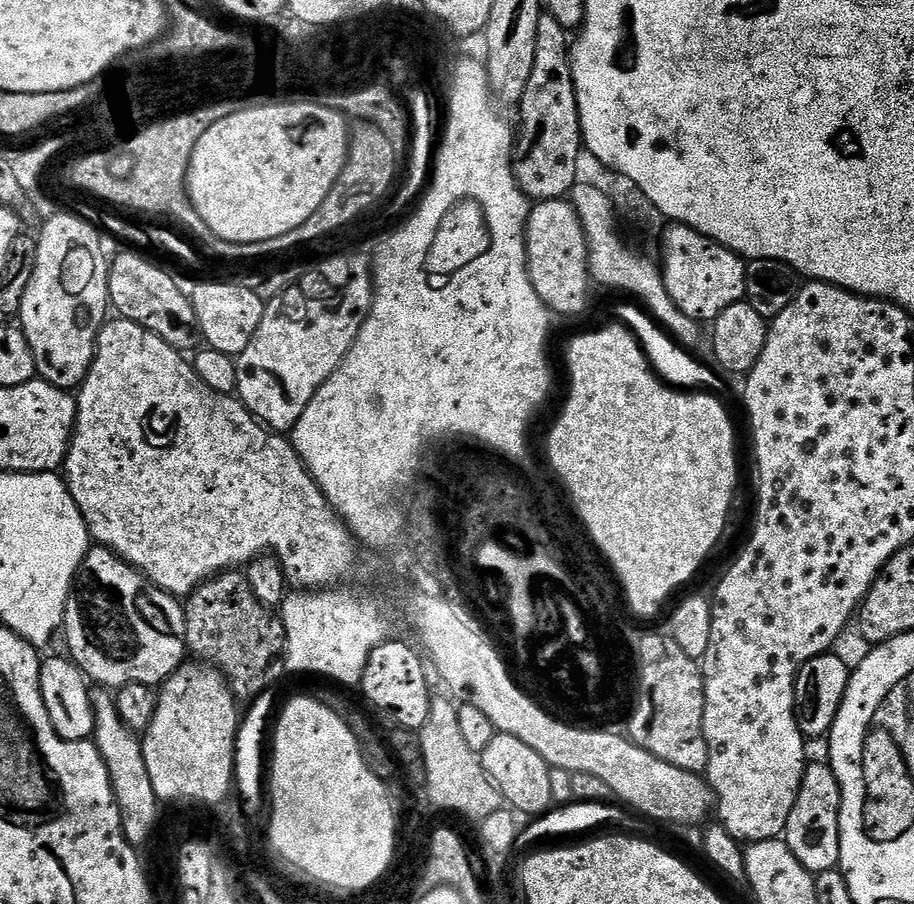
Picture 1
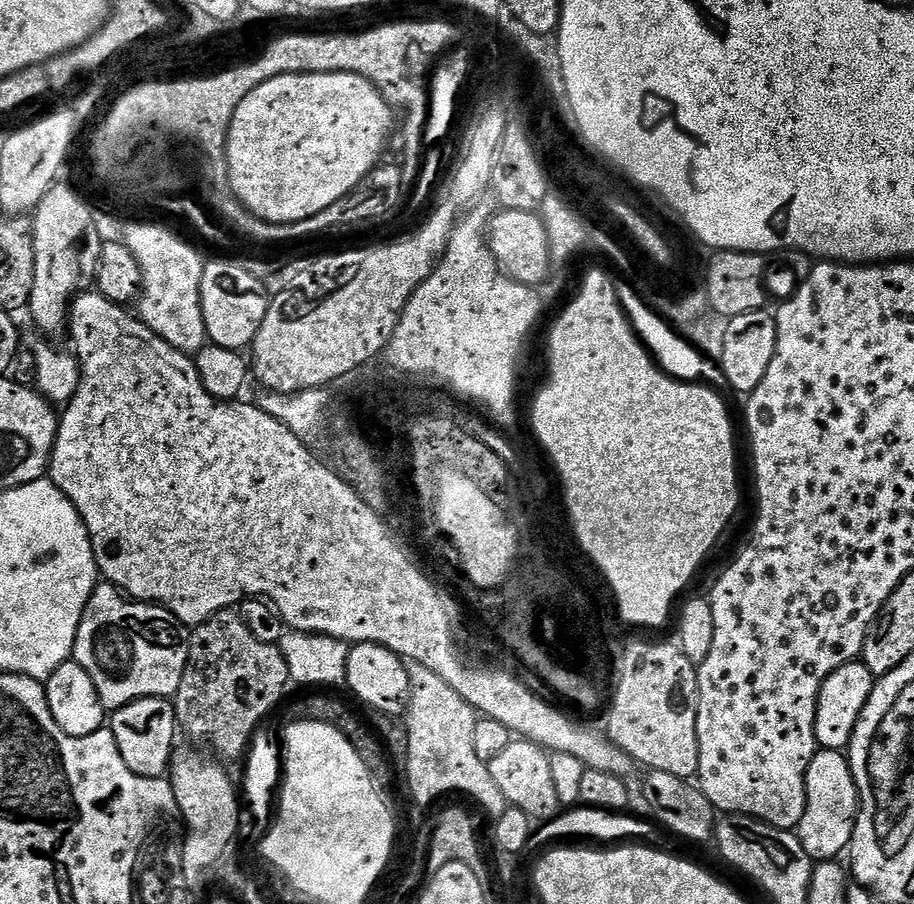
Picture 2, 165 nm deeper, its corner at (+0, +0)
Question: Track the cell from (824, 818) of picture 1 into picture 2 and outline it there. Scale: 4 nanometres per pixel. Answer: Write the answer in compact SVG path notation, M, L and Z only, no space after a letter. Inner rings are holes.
M820 748L808 767L806 774L808 801L800 819L798 835L806 854L813 862L835 861L849 851L856 825L856 815L860 813L860 790L854 782L854 774L843 751L835 752Z

